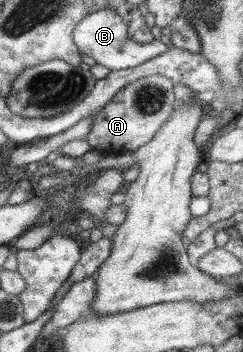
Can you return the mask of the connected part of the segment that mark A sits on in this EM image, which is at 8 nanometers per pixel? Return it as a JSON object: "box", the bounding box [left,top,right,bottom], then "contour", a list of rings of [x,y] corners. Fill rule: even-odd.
{"box":[85,74,175,157],"contour":[[[162,74],[141,76],[133,82],[127,82],[91,116],[92,126],[85,140],[91,149],[101,151],[105,157],[135,151],[159,131],[163,121],[171,115],[175,102],[170,78]]]}

